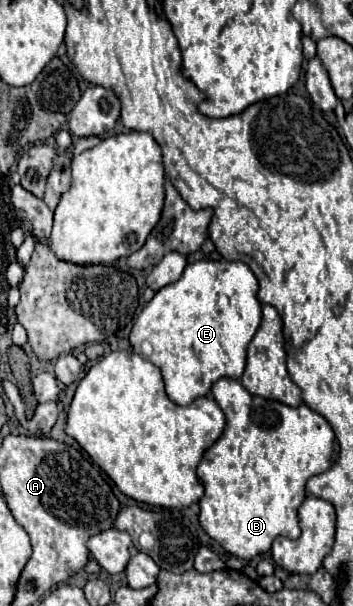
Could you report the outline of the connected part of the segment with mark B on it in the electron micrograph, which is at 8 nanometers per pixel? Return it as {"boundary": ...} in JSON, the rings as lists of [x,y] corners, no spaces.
{"boundary":[[[233,378],[217,380],[211,388],[211,394],[221,406],[227,418],[227,426],[219,440],[205,452],[197,468],[197,476],[205,486],[205,494],[199,500],[199,524],[229,554],[241,560],[251,560],[257,554],[269,552],[271,542],[277,536],[287,536],[291,540],[297,540],[301,536],[297,508],[305,500],[305,482],[331,466],[335,454],[335,434],[329,422],[309,406],[301,404],[297,408],[291,408],[277,400],[253,396],[243,388],[239,380]]]}

